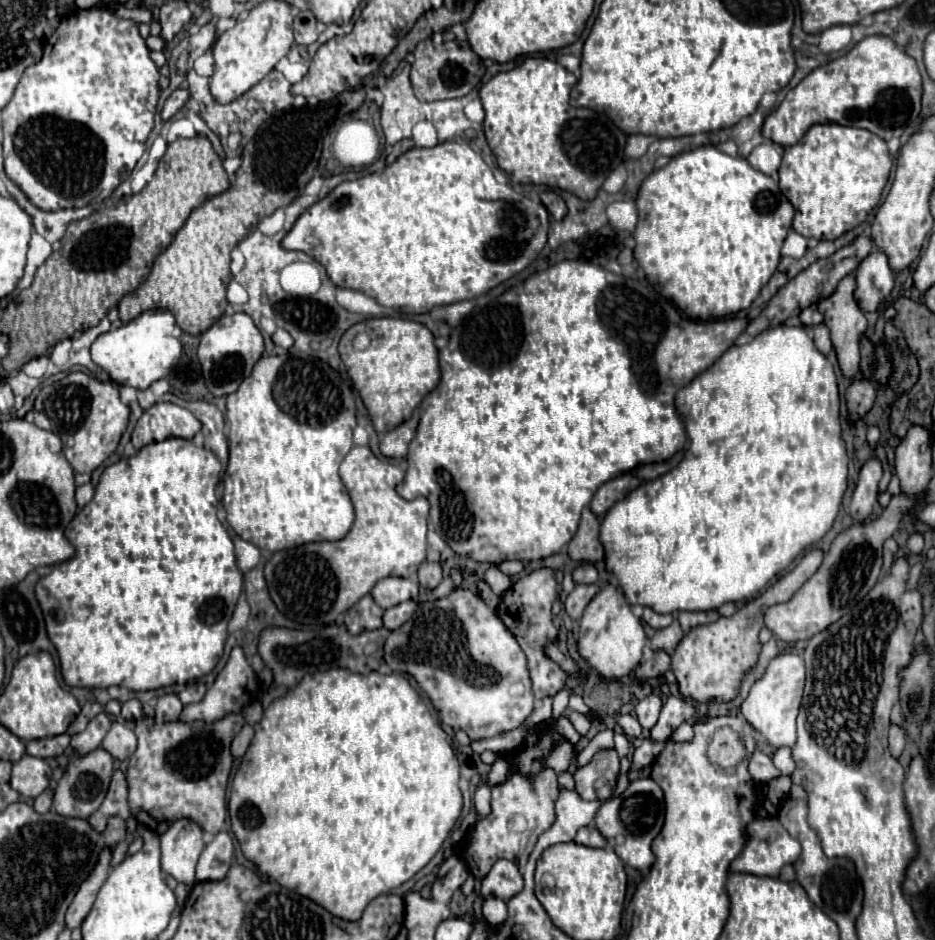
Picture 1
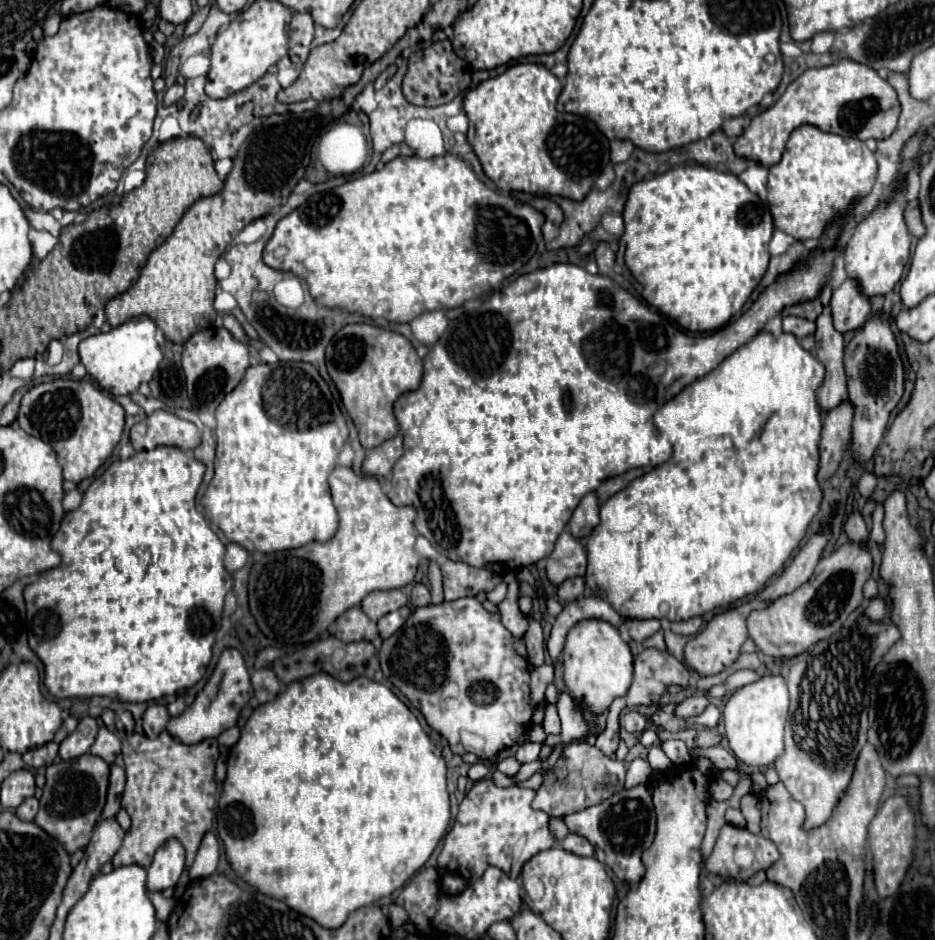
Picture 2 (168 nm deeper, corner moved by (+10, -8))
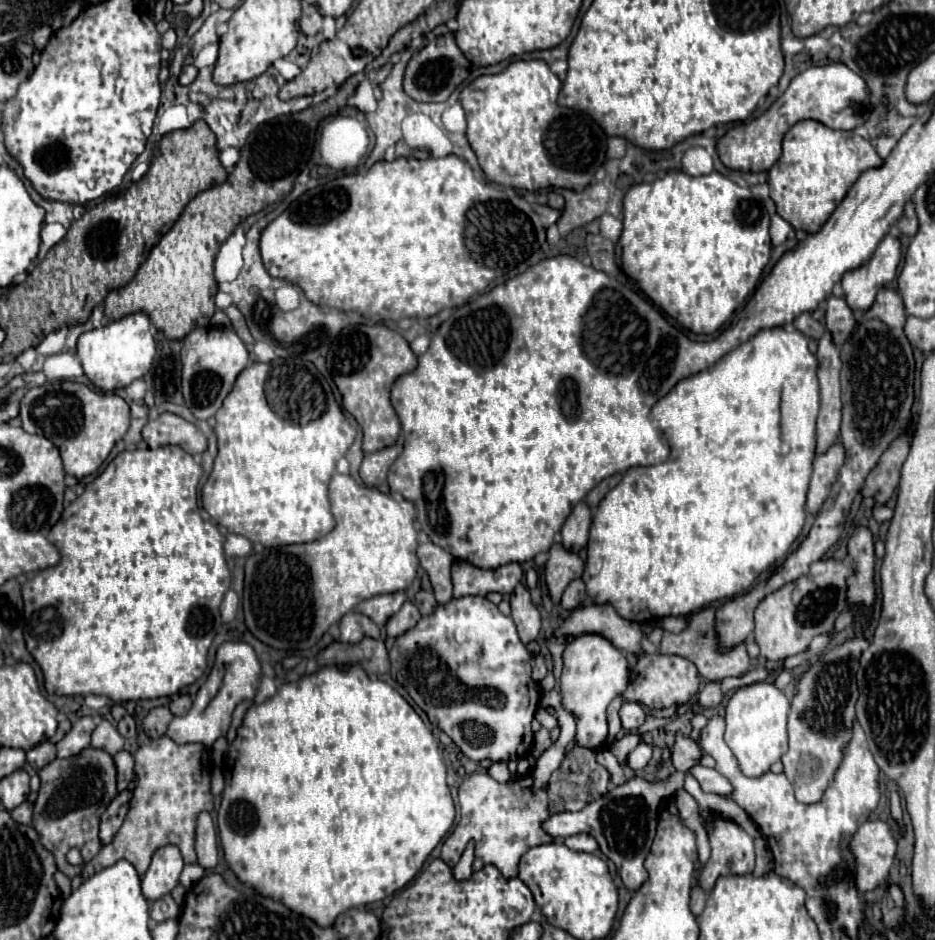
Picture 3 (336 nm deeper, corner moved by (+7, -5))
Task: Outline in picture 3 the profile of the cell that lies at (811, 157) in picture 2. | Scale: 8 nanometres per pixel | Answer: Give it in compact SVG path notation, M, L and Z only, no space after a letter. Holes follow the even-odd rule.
M799 121L785 133L783 153L769 171L771 199L777 205L777 213L787 223L801 227L807 233L815 233L843 201L859 173L881 165L883 159L877 155L871 141L851 131L829 129L819 121Z

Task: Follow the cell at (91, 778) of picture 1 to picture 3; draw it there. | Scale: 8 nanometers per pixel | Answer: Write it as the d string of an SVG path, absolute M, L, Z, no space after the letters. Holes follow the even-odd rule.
M87 747L79 755L69 759L55 759L39 771L41 789L33 809L33 827L41 833L41 843L55 855L57 869L69 877L75 877L83 871L83 865L89 863L101 849L99 843L99 817L107 805L117 795L115 789L115 763L109 753L103 749ZM77 847L83 855L83 865L69 865L67 851Z

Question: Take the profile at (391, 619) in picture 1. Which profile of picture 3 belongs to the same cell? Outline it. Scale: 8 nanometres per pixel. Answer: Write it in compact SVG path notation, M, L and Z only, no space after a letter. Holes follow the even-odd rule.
M405 601L405 605L387 621L387 637L395 639L395 637L403 635L411 627L415 627L419 617L421 617L419 609L411 601Z

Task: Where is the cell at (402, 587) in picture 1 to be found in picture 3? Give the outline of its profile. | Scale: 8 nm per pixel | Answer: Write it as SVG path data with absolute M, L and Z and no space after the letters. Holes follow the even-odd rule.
M397 591L397 593L387 593L387 595L375 595L371 599L365 599L359 603L357 611L367 615L369 619L373 619L379 627L383 627L387 623L387 619L399 611L399 607L407 601L405 591Z

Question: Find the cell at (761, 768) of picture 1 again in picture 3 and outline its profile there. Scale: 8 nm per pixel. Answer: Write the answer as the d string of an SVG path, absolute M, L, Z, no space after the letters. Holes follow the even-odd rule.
M677 733L673 755L671 755L671 761L677 771L685 773L685 771L693 769L695 765L699 765L699 759L703 755L705 755L705 751L703 751L703 747L699 747L699 741L693 741L693 739Z

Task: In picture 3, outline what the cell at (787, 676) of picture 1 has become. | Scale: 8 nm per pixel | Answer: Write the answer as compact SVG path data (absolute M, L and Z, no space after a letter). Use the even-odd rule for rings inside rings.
M753 683L739 687L731 695L725 707L725 743L737 757L739 767L747 777L763 775L787 751L787 715L789 699L773 683Z

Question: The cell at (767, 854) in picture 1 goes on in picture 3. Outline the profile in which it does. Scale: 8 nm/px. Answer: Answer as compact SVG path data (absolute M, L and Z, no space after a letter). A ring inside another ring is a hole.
M715 815L715 831L709 835L711 859L699 871L707 891L713 889L721 875L747 875L755 865L753 837L747 835L735 821Z

